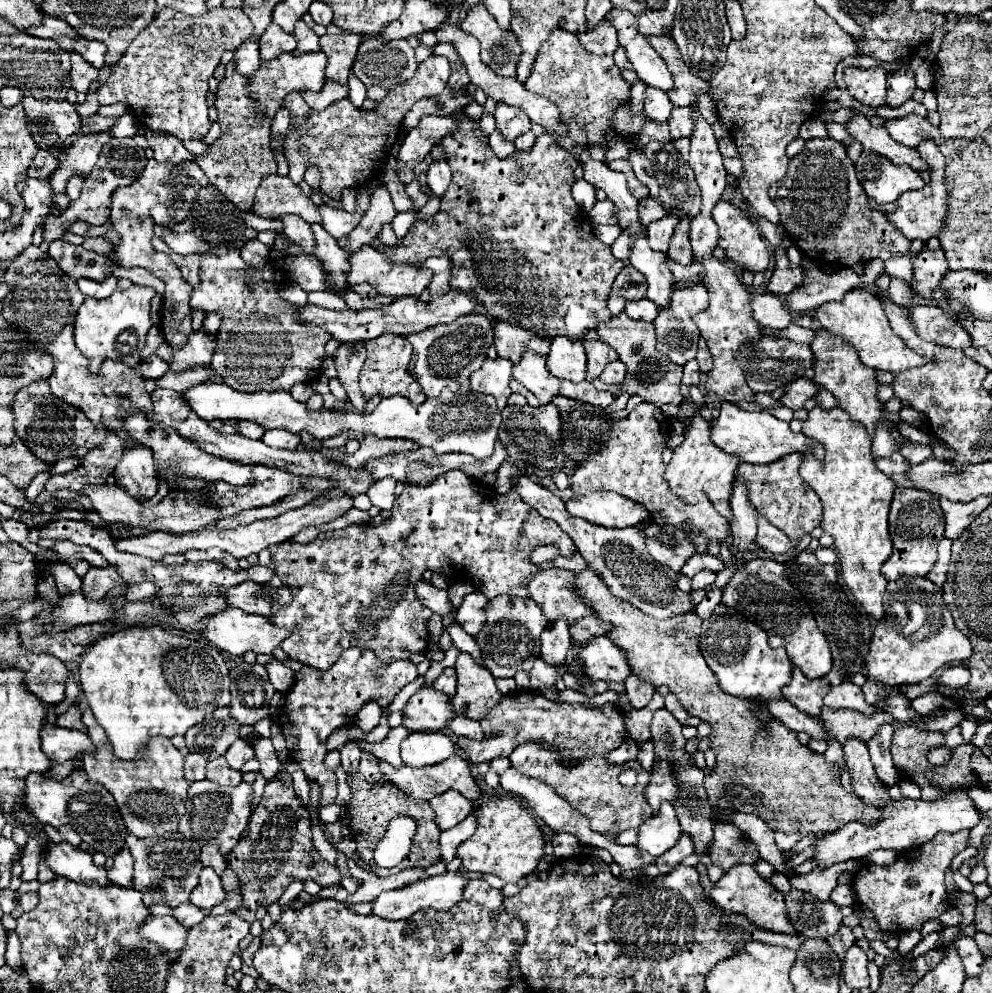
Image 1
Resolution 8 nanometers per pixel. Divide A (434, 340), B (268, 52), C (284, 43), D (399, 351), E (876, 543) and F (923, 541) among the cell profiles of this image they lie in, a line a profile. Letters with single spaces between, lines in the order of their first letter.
A
B C
D
E
F

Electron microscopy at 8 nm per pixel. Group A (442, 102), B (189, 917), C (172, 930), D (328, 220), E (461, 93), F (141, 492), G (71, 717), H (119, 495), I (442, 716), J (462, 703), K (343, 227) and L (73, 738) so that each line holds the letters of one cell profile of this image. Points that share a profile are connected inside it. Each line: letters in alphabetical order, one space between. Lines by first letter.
A E
B
C
D K
F
G
H
I
J
L

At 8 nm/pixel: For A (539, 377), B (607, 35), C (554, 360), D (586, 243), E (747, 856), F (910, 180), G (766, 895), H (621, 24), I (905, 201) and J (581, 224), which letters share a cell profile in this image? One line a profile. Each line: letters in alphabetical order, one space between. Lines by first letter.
A
B
C
D J
E
F
G
H
I

